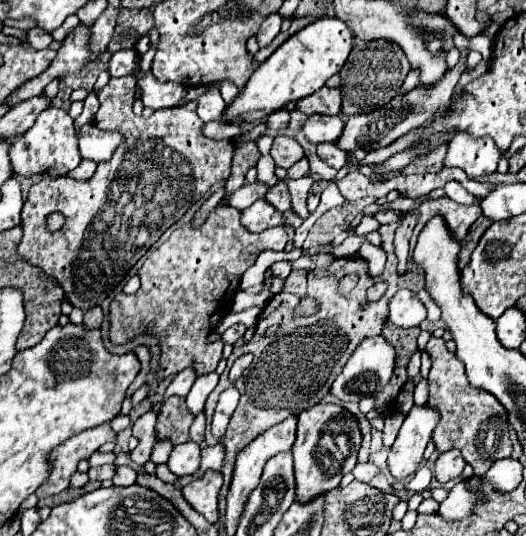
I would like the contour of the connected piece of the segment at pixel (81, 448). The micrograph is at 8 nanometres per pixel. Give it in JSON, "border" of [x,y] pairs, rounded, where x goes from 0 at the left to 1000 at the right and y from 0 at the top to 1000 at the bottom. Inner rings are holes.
{"border":[[[209,789],[202,793],[186,793],[179,800],[156,804],[141,815],[133,815],[129,823],[122,823],[118,830],[103,834],[95,841],[95,890],[76,905],[76,912],[68,916],[72,931],[118,920],[122,912],[129,912],[133,905],[133,886],[144,879],[148,860],[167,856],[179,841],[186,841],[198,826],[217,823],[221,808],[213,804]]]}

